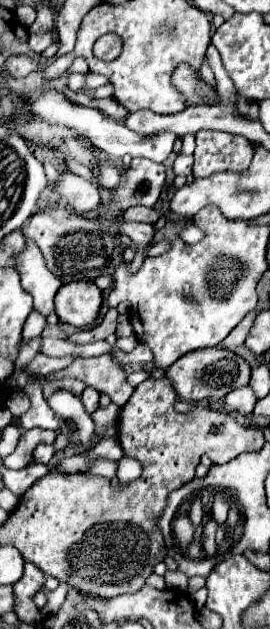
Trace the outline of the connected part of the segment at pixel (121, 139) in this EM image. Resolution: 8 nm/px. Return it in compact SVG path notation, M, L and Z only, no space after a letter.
M53 89L41 91L41 95L37 97L37 101L31 105L31 111L37 113L37 115L41 115L49 123L77 129L81 135L87 135L91 139L93 147L105 151L113 159L123 157L123 155L129 155L129 157L145 157L145 159L153 159L157 163L161 163L161 161L165 161L169 157L169 153L173 151L173 143L177 141L177 135L173 135L173 133L137 135L135 131L129 131L123 123L117 123L117 121L113 121L109 117L101 117L101 111L99 109L91 109L91 107L77 105L77 103L69 101L65 95L53 91Z

